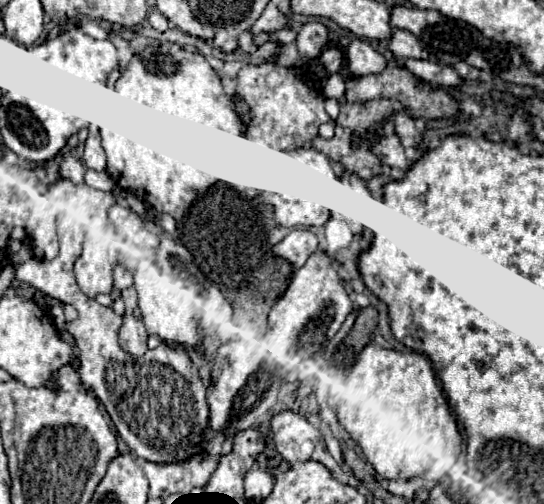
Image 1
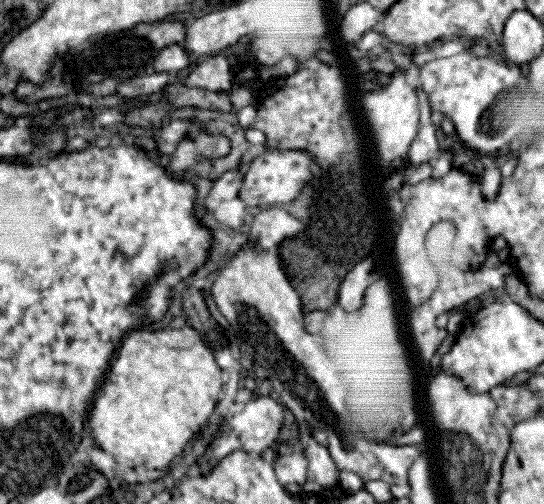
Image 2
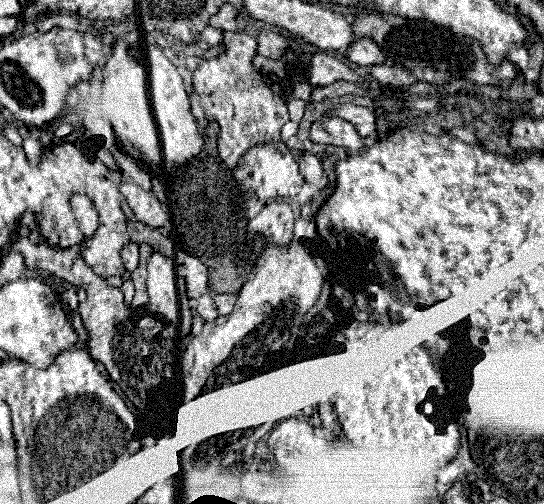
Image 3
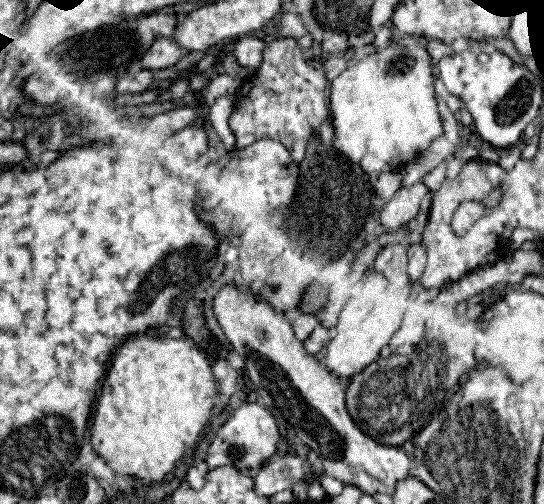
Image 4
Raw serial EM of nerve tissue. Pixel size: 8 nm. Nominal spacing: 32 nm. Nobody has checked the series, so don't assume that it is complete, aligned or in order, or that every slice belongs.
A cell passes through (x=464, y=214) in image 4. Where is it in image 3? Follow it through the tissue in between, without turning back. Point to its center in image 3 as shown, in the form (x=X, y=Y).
(x=84, y=212)

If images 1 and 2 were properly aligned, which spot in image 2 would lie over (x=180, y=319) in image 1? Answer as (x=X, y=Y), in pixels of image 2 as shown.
(x=382, y=311)

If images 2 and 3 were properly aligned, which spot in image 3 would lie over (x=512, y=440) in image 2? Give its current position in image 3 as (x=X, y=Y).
(x=7, y=417)

